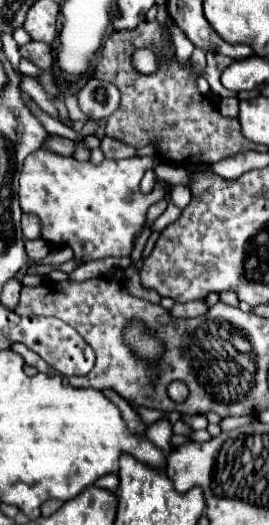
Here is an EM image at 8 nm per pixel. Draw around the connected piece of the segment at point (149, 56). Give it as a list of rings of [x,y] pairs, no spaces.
[[[149,48],[136,49],[132,60],[134,68],[145,75],[151,75],[158,69],[155,52]]]

